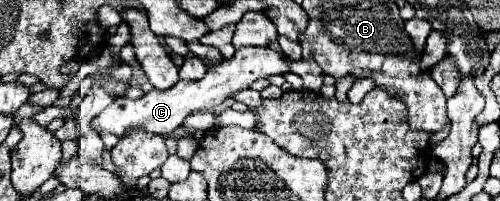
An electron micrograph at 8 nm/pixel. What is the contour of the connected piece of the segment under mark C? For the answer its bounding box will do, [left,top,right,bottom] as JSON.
[90,47,290,139]

